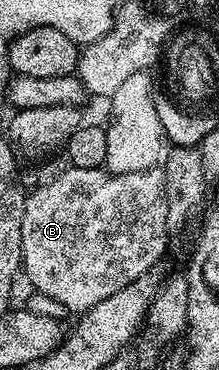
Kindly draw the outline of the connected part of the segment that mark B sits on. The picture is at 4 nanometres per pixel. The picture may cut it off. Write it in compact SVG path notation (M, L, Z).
M72 166L67 169L62 171L61 174L54 175L49 182L42 183L37 190L29 189L27 191L25 216L22 217L22 274L28 277L28 282L32 285L31 289L35 293L44 294L57 307L60 305L65 306L68 310L83 312L94 308L94 304L102 304L102 300L106 300L106 296L114 296L114 292L122 292L122 288L126 288L126 284L138 280L138 276L142 276L161 261L160 257L163 256L164 249L167 248L168 241L170 241L168 225L166 224L166 204L168 203L168 197L164 191L164 171L160 168L126 172L125 175L112 174L104 168L91 170L90 168Z

